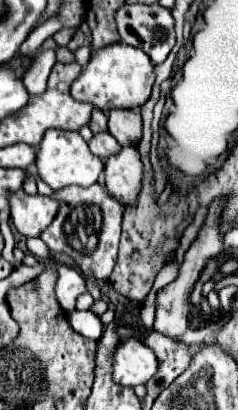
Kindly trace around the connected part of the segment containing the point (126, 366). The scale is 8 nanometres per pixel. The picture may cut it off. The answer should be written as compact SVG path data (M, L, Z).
M125 337L111 355L111 369L117 385L135 387L157 373L157 357L139 337Z

